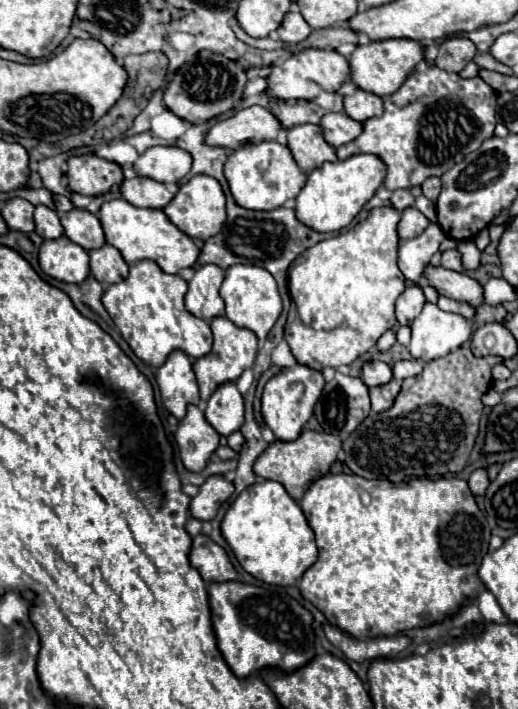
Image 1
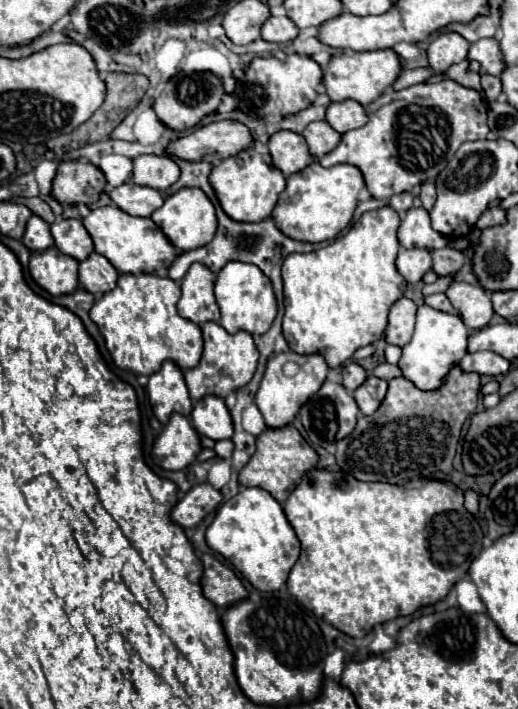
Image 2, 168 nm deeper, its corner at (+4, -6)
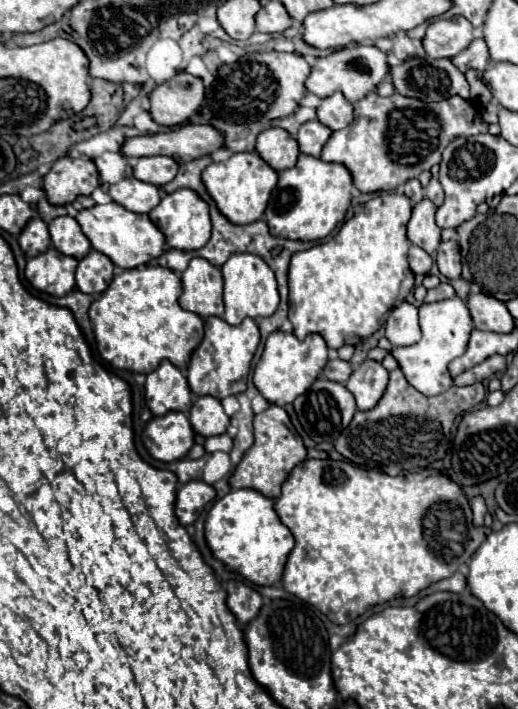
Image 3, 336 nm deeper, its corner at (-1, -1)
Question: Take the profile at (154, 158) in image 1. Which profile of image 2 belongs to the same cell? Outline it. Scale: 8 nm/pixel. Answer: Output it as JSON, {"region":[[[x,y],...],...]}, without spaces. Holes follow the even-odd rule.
{"region":[[[137,156],[133,160],[133,182],[155,190],[167,190],[179,180],[179,166],[169,156]]]}

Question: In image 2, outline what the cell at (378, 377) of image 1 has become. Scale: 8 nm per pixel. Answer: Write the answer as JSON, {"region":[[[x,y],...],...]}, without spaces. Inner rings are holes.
{"region":[[[349,362],[349,364],[345,364],[345,366],[341,368],[341,376],[343,376],[343,380],[341,380],[343,388],[345,388],[347,392],[353,392],[357,386],[361,386],[361,384],[365,382],[367,372],[365,372],[357,362]]]}

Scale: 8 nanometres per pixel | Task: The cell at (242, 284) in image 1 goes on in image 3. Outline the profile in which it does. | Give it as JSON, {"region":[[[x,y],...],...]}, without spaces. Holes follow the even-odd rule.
{"region":[[[234,253],[224,265],[224,321],[230,325],[238,325],[244,317],[258,319],[258,317],[270,317],[278,309],[278,289],[276,289],[276,277],[274,271],[266,265],[266,261],[254,253]]]}

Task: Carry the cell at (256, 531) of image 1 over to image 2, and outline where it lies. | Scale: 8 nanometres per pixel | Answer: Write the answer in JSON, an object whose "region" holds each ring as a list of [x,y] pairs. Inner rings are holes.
{"region":[[[241,488],[239,494],[223,502],[205,532],[205,540],[213,552],[225,556],[225,560],[231,562],[235,570],[261,592],[279,590],[301,552],[299,540],[291,524],[285,520],[283,508],[261,488]]]}

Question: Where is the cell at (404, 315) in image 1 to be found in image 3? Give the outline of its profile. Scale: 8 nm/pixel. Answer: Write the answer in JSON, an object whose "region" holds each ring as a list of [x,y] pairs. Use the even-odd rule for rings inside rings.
{"region":[[[402,301],[398,307],[394,307],[386,321],[386,339],[394,347],[414,345],[422,337],[420,325],[418,325],[418,307],[414,307],[408,301]]]}

